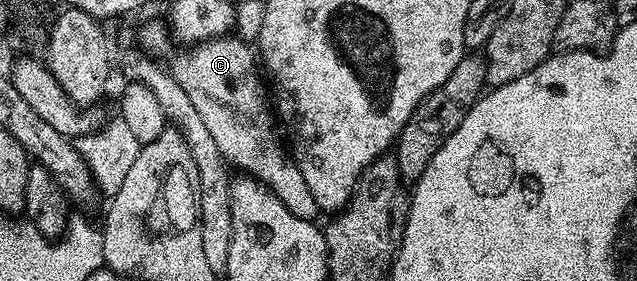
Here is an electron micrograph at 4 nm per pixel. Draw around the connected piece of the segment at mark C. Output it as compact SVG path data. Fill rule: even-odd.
M229 34L180 51L184 52L178 53L170 65L172 77L178 86L182 86L182 90L186 90L186 98L194 102L194 110L198 110L202 123L206 130L210 130L225 161L233 169L240 168L236 170L243 175L267 184L269 190L290 210L290 214L294 214L294 218L315 221L318 209L314 194L310 194L310 186L306 186L306 178L302 178L302 170L298 170L289 149L280 145L272 129L274 116L270 111L269 97L268 100L264 97L266 84L253 45Z

